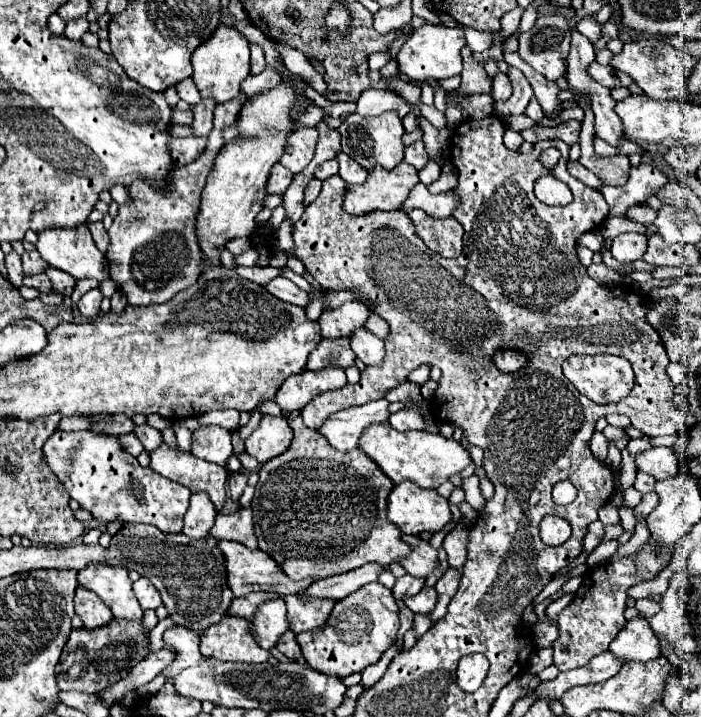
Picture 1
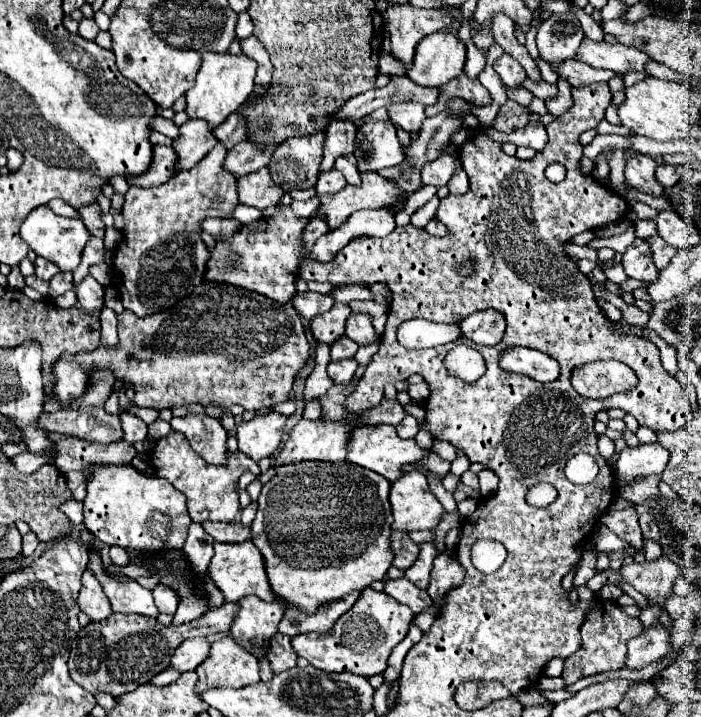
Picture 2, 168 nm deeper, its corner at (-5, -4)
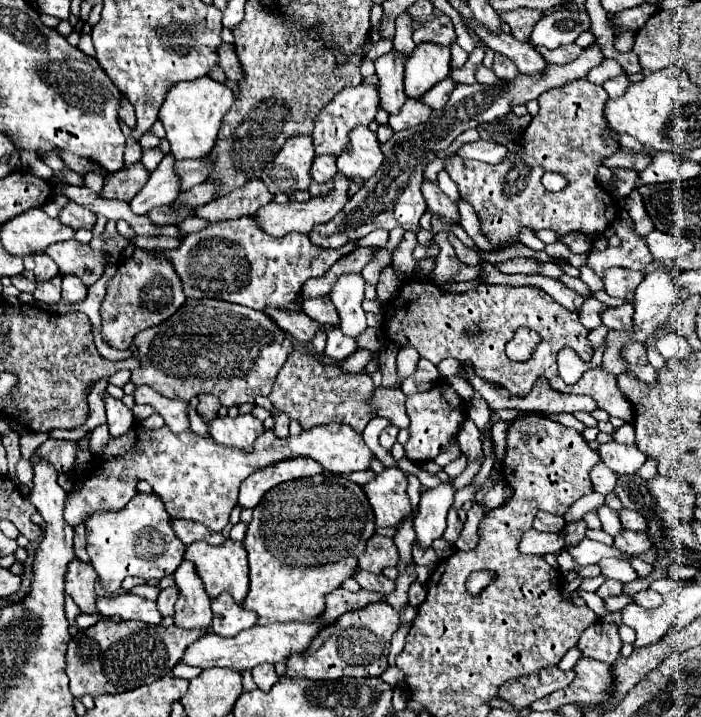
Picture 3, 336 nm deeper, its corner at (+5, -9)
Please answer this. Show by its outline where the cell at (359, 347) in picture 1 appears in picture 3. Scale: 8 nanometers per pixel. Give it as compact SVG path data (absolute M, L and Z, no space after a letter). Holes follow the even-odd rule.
M358 274L342 276L334 288L330 290L330 300L336 306L336 312L340 314L338 328L344 336L358 338L368 326L366 326L366 312L362 310L364 300L364 278Z

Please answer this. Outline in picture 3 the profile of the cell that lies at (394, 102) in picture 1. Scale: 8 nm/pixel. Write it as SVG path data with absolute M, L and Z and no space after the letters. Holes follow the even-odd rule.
M406 100L406 104L402 106L400 114L390 114L390 126L394 128L394 132L400 132L400 130L406 130L406 128L412 128L412 126L418 126L422 122L426 122L430 118L430 108L424 106L420 100Z

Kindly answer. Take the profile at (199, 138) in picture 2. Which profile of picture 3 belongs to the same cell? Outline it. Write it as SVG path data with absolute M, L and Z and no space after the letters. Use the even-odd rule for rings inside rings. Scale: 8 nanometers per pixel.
M168 152L160 166L150 174L148 184L138 192L138 196L130 202L130 208L134 214L146 214L156 206L170 204L180 194L180 176L174 168L176 158Z

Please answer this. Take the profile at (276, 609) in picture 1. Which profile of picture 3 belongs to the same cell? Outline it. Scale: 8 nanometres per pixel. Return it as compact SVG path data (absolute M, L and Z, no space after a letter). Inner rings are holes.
M220 594L220 598L214 598L212 612L214 612L212 632L224 638L236 636L240 630L248 630L258 622L258 616L238 606L230 594Z

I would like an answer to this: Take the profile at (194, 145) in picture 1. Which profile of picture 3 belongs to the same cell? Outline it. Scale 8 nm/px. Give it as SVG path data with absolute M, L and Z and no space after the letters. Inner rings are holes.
M134 162L128 168L108 174L104 178L104 190L100 192L100 196L130 202L144 188L144 182L148 182L148 178L150 178L150 172L144 168L144 164Z

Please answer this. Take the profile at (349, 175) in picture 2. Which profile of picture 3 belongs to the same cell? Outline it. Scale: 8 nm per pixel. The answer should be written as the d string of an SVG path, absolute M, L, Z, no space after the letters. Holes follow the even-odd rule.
M316 156L312 164L314 182L330 182L336 176L336 158L334 156Z

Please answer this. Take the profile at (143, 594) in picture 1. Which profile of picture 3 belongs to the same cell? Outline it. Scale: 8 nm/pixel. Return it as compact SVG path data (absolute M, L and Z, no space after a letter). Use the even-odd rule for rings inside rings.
M170 586L166 590L160 592L158 600L156 600L156 606L160 610L162 616L172 616L174 614L174 602L178 598L178 588L176 586Z

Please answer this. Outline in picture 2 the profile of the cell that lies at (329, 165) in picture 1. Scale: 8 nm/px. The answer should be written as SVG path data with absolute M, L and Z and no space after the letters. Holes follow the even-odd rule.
M330 169L330 171L322 171L320 173L320 179L316 183L316 191L318 191L318 195L338 193L340 189L344 189L344 185L346 185L344 177L336 169Z

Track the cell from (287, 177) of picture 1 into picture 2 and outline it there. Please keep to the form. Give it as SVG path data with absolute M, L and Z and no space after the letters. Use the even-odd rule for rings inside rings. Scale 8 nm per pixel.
M266 167L238 179L238 201L242 205L250 205L264 211L266 207L278 205L282 195L284 191L270 181L270 173Z

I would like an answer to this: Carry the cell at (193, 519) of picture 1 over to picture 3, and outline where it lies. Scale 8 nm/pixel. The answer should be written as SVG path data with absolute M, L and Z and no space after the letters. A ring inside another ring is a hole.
M182 560L176 568L174 586L180 590L174 606L174 626L178 628L210 628L210 598L196 574L192 562Z

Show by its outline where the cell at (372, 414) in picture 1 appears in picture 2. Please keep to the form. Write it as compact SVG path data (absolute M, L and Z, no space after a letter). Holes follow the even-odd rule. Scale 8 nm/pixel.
M300 419L298 425L290 431L288 441L284 443L282 451L278 453L278 457L274 459L272 467L262 473L258 477L260 483L270 481L276 475L276 469L280 465L288 465L288 463L300 463L300 461L344 461L346 457L346 435L350 435L350 429L356 429L356 425L352 423L320 423L320 421L308 421L308 419Z

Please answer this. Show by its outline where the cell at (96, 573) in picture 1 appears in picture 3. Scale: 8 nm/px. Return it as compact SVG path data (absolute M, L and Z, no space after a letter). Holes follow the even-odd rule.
M134 594L104 596L98 600L98 610L104 616L120 616L122 620L140 620L148 624L160 624L162 620L156 602L144 600Z

